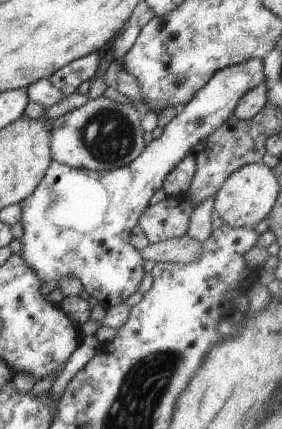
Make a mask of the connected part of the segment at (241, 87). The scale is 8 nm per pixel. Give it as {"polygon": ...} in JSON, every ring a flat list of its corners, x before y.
{"polygon":[[248,58,215,71,214,75,183,105,182,111,172,117,162,128,160,136,146,144,140,155,125,166,108,171,94,171,86,168,71,168,51,160,34,191,17,203,21,209,19,222,23,229,19,239,21,243,19,256,42,283,57,282,60,277,72,275,80,281,83,290,90,297,97,299,97,303,104,309,122,303,136,291,145,273,142,268,144,261,141,253,130,245,128,236,148,205,148,199,161,187,166,174,186,154,195,149,199,141,228,119,238,99,263,81,263,59,260,58]]}

